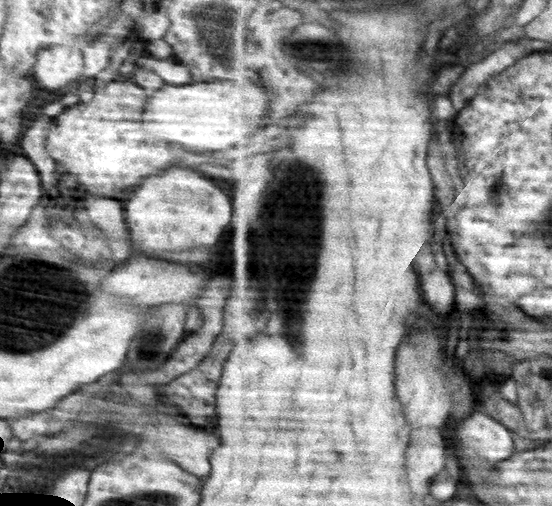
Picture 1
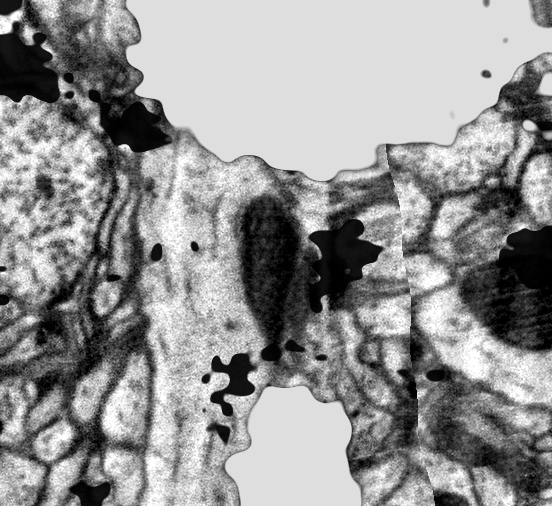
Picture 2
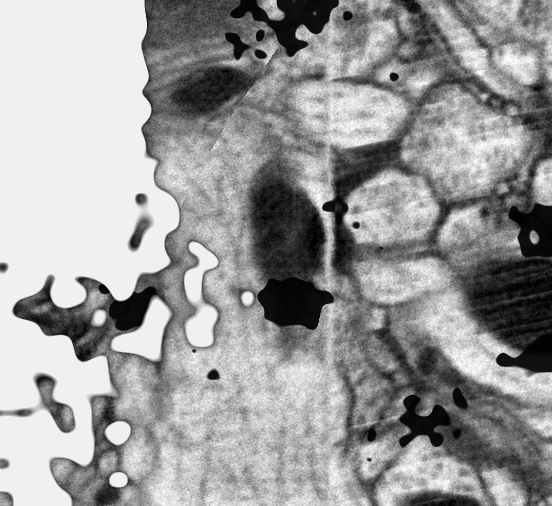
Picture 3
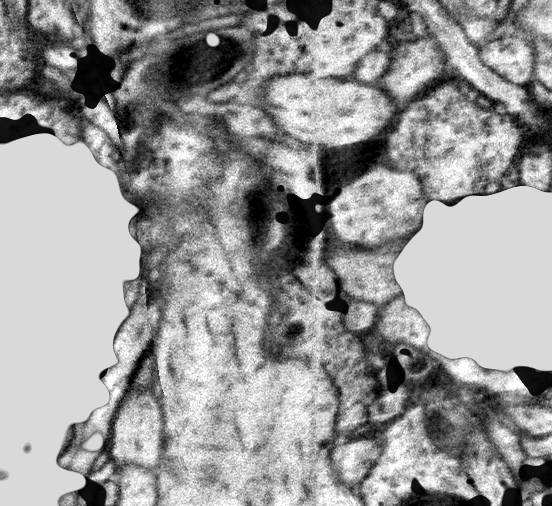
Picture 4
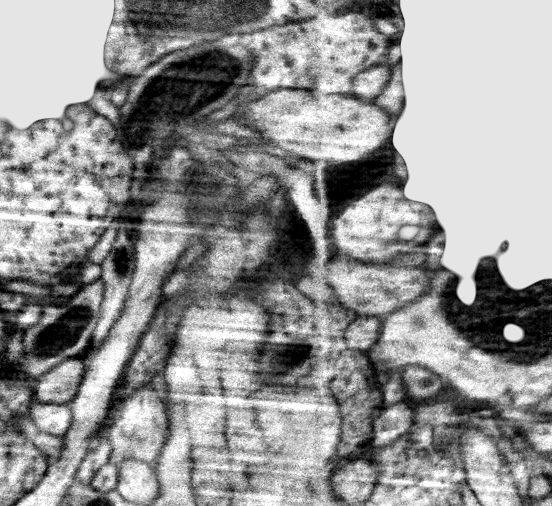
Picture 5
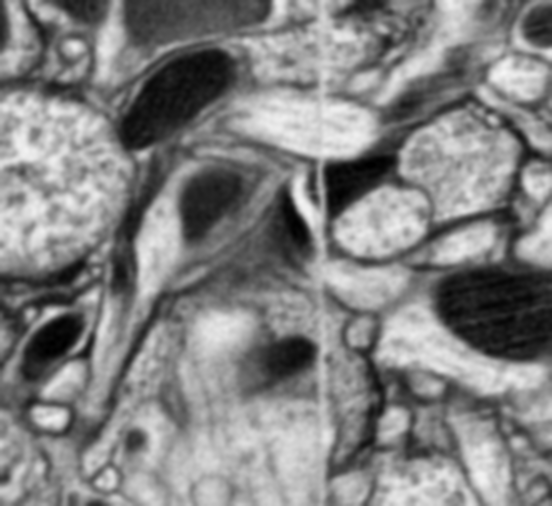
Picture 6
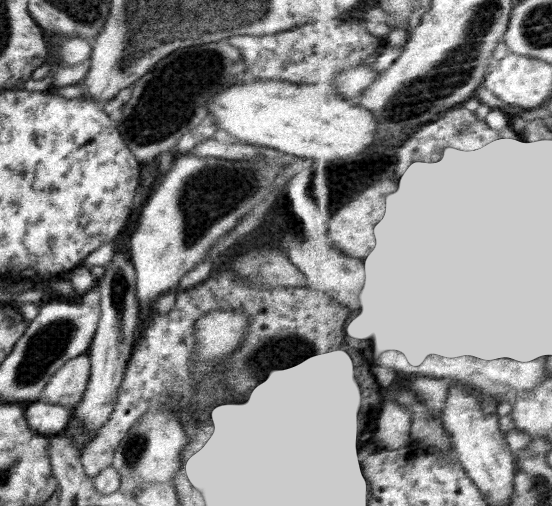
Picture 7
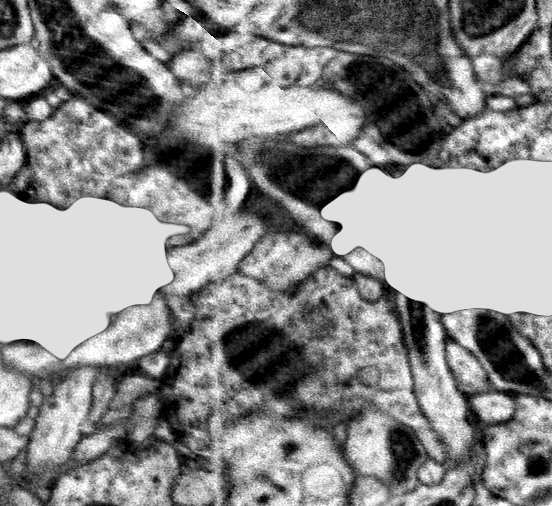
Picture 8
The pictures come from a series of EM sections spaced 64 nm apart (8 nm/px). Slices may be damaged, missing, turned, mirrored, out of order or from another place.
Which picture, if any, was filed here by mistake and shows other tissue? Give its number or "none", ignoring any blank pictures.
none

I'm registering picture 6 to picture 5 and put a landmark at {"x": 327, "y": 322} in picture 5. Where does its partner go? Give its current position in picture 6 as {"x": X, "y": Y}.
{"x": 327, "y": 322}

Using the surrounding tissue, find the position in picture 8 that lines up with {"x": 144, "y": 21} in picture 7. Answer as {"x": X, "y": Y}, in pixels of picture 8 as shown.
{"x": 421, "y": 32}

